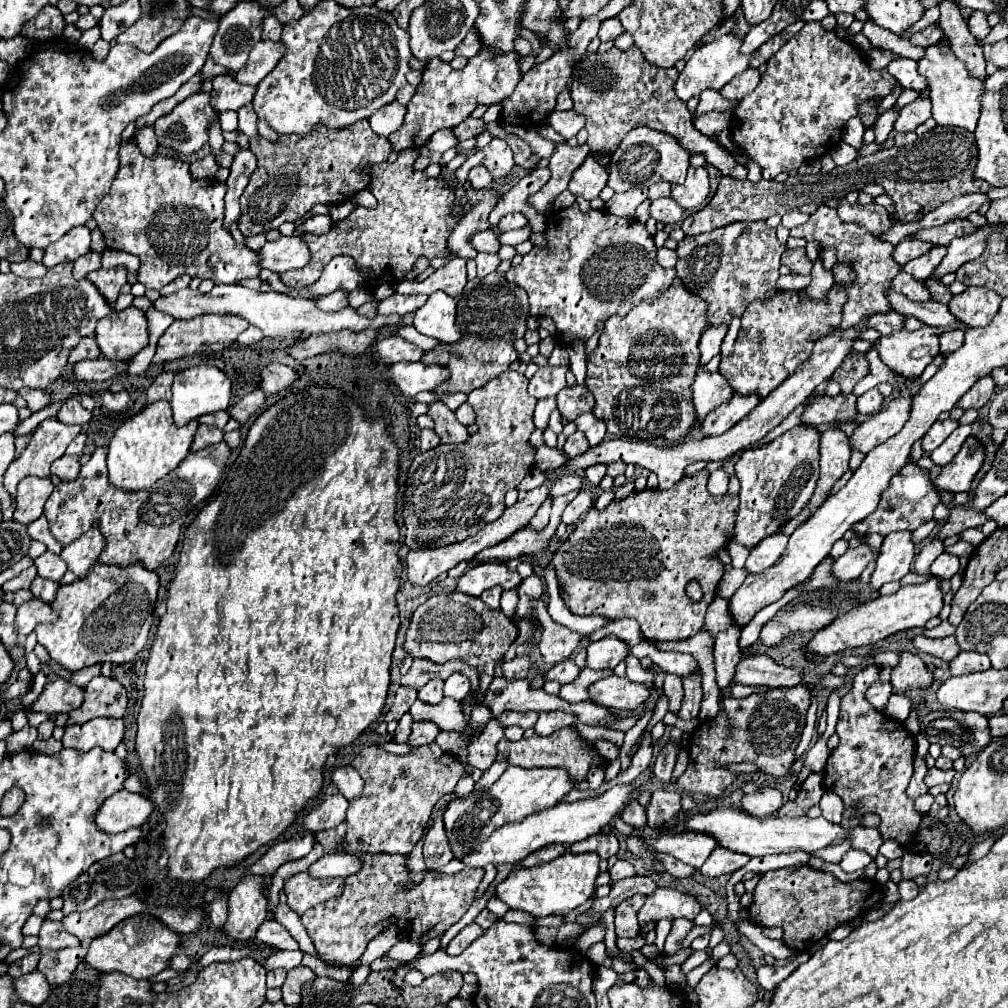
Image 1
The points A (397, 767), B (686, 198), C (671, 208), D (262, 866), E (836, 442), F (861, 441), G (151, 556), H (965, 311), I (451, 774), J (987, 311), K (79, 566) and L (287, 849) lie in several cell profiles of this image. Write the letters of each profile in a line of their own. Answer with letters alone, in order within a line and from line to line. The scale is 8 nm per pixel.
A I
B
C
D L
E
F
G
H J
K

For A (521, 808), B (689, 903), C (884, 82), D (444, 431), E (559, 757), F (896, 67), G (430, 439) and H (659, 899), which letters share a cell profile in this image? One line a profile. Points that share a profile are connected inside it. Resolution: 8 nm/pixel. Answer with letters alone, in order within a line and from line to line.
A
B H
C
D
E
F
G

